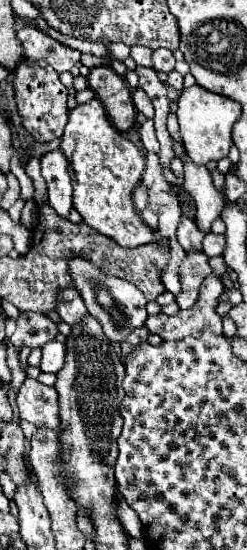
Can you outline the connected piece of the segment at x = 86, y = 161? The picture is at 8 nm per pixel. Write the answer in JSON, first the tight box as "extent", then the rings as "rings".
{"extent":[61,98,161,248],"rings":[[[97,98],[87,104],[77,104],[69,112],[69,122],[61,136],[61,150],[69,160],[73,176],[73,208],[93,230],[129,248],[161,238],[153,236],[155,232],[141,220],[131,198],[133,188],[143,176],[145,158],[131,140],[111,126],[103,104]]]}

